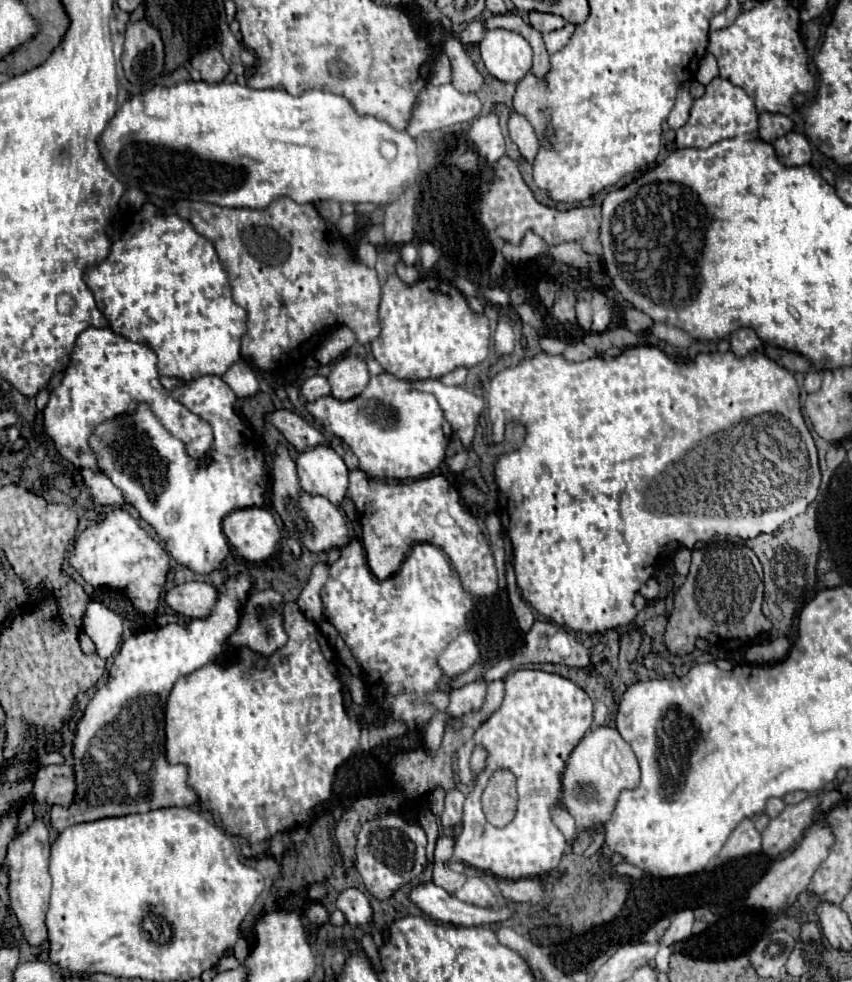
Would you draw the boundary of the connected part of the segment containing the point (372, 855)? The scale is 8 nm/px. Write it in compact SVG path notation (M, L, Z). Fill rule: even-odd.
M397 814L379 816L375 820L369 820L361 826L355 846L355 866L359 874L363 876L363 882L367 890L377 896L379 900L389 898L397 888L403 884L409 884L413 878L417 878L425 866L425 846L427 836L419 824L409 824Z

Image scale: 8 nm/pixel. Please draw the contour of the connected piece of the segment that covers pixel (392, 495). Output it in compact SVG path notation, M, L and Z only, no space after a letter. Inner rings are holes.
M349 472L347 496L361 512L363 546L371 572L383 580L395 574L417 542L429 542L439 546L453 562L461 584L475 596L493 596L497 592L497 568L489 542L485 540L481 526L461 504L459 490L445 474L433 474L413 480L409 484L375 482L365 472Z

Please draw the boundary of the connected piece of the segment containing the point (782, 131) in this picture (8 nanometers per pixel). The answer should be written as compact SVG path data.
M763 112L759 116L759 136L765 142L773 142L777 136L785 136L791 130L793 130L793 120L783 114Z

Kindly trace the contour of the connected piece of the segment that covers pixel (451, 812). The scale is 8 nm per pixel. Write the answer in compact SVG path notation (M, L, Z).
M451 788L447 792L447 798L445 798L445 810L441 814L441 820L443 820L443 832L449 832L455 824L461 822L461 814L463 814L463 802L465 802L465 796L459 788Z

